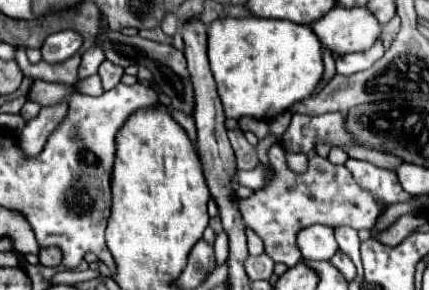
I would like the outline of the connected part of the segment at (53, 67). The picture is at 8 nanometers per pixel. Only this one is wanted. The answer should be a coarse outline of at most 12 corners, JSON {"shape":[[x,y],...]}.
{"shape":[[24,48],[16,62],[24,76],[46,82],[74,84],[78,80],[80,54],[60,64],[30,64]]}

